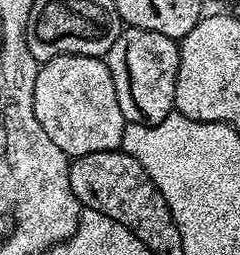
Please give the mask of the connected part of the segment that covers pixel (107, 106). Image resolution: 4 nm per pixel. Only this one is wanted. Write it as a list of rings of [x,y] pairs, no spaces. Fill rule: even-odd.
[[[57,56],[45,61],[36,74],[32,102],[44,134],[48,134],[66,156],[77,158],[121,149],[128,121],[120,110],[116,86],[112,86],[112,74],[103,57]]]

